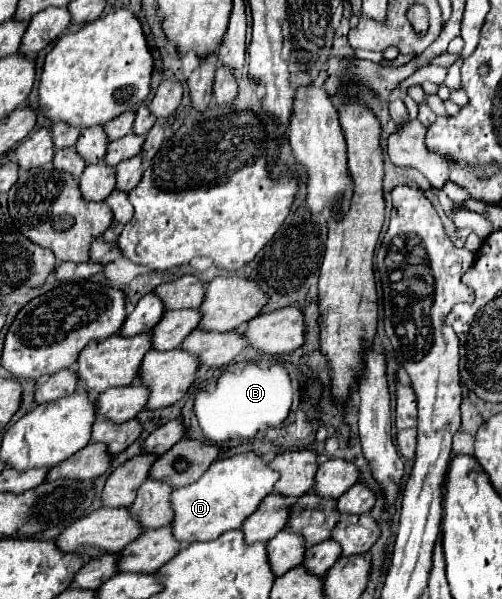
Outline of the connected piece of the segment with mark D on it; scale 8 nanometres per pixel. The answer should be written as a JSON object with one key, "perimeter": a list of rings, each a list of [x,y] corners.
{"perimeter":[[[243,452],[215,460],[197,482],[177,488],[171,494],[175,510],[171,524],[175,538],[181,542],[181,546],[187,546],[199,540],[215,540],[227,530],[241,528],[245,518],[249,518],[259,508],[261,500],[273,492],[277,480],[279,472],[269,470],[269,464],[255,452]]]}

